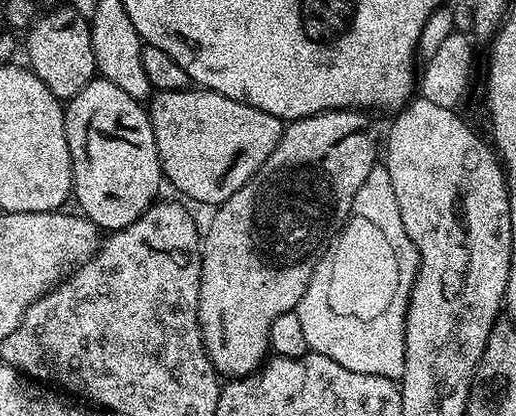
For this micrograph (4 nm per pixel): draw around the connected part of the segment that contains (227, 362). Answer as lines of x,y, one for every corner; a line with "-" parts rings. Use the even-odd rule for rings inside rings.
341,110
338,112
323,112
322,114
307,116
301,120
291,121
285,127
284,133
280,135
278,146
272,151
270,158
266,158
264,165
239,190
234,194
230,194
230,198
226,198
226,202
222,202
213,211
216,213
213,214
212,221
208,224
208,232
206,228
202,236
198,322
202,330
202,342
206,354
221,377
248,376
251,372
256,371
269,355
268,339
270,338
270,326
274,326
274,318
278,318
278,314
286,314
297,310
300,299
306,292
307,284
316,272
316,264
319,262
324,248
331,243
332,237
336,235
336,232
339,231
341,225
347,219
348,212
351,210
352,199
366,182
370,170
377,167
378,149
381,147
382,140
381,137
380,140
376,137
376,124
368,116
371,115
364,110

